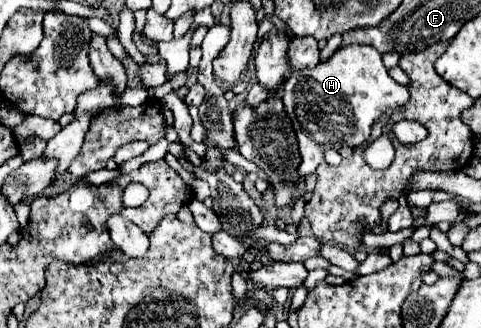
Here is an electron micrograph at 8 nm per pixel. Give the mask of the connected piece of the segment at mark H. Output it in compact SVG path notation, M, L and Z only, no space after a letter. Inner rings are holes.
M368 45L340 47L328 61L318 63L314 69L292 71L282 85L282 101L300 145L302 161L298 175L308 177L316 171L324 161L324 145L332 145L336 151L344 145L362 145L370 135L372 123L380 115L402 107L408 99L408 89L388 75L382 55Z

